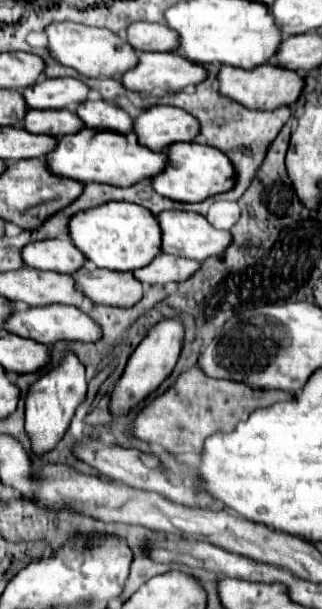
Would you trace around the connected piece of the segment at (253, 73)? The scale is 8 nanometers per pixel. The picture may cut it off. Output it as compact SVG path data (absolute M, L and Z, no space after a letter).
M263 64L257 66L255 70L243 70L243 68L233 68L233 66L221 66L221 72L217 76L219 80L219 90L221 94L241 102L243 106L251 110L275 110L279 106L289 106L299 100L305 80L293 70L273 66L273 64Z

